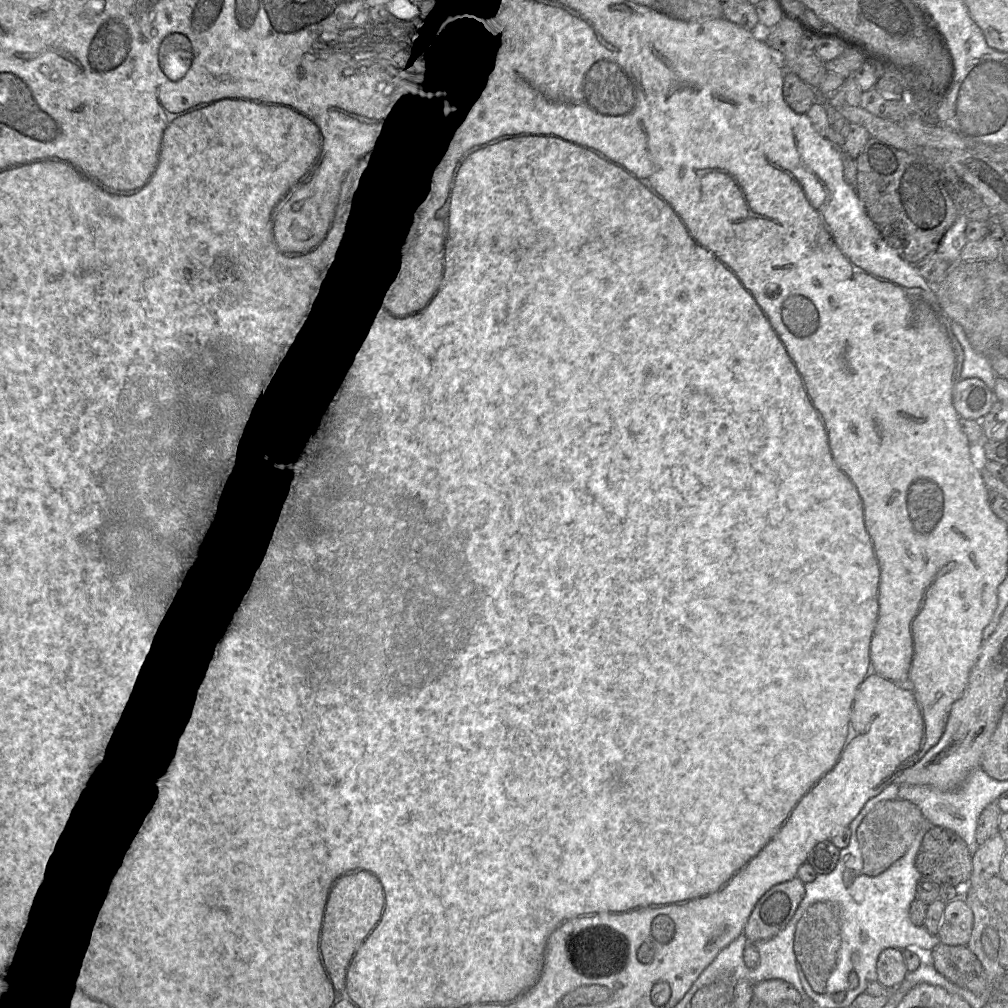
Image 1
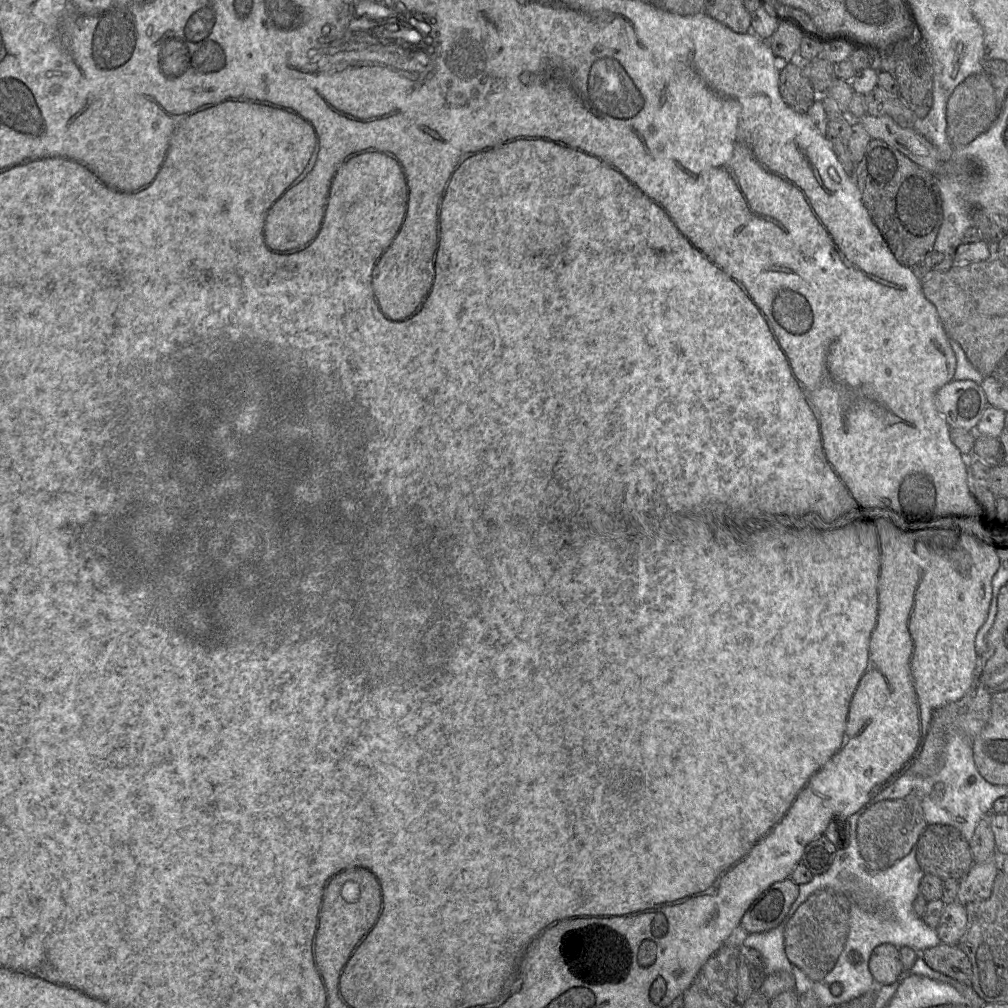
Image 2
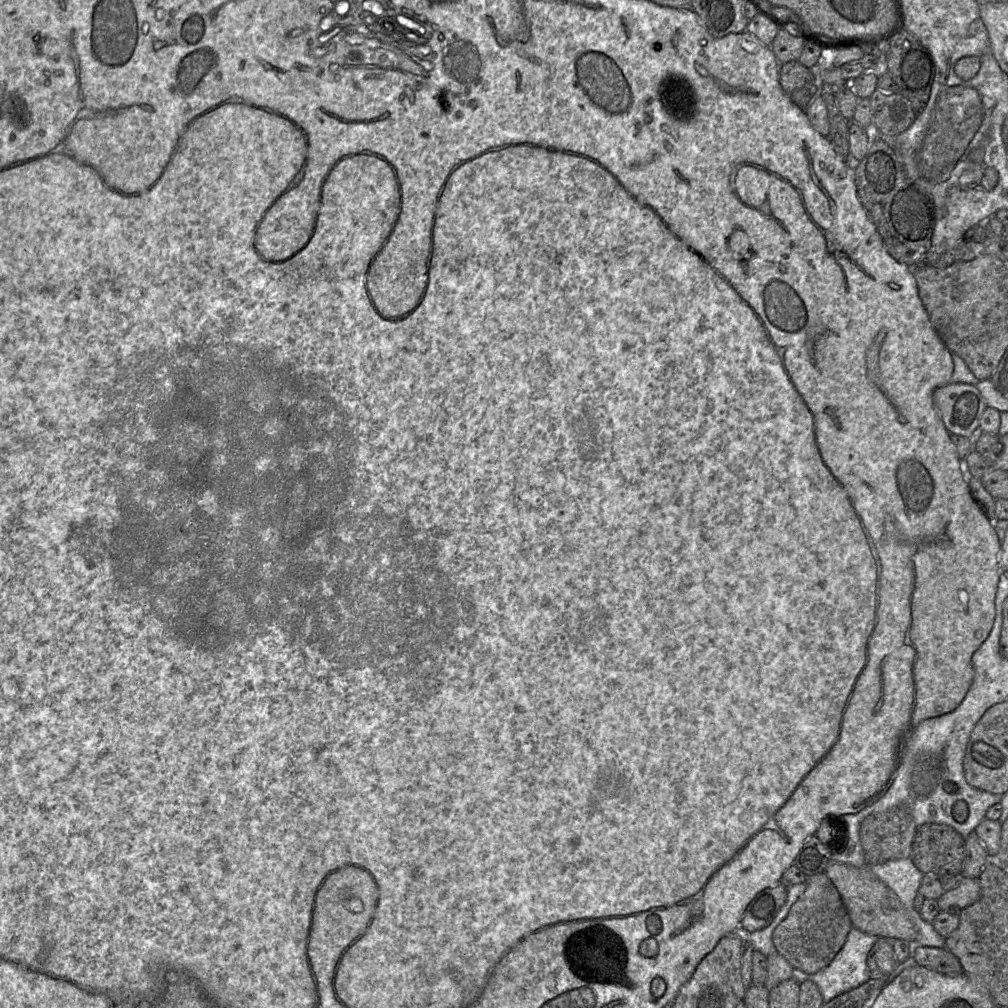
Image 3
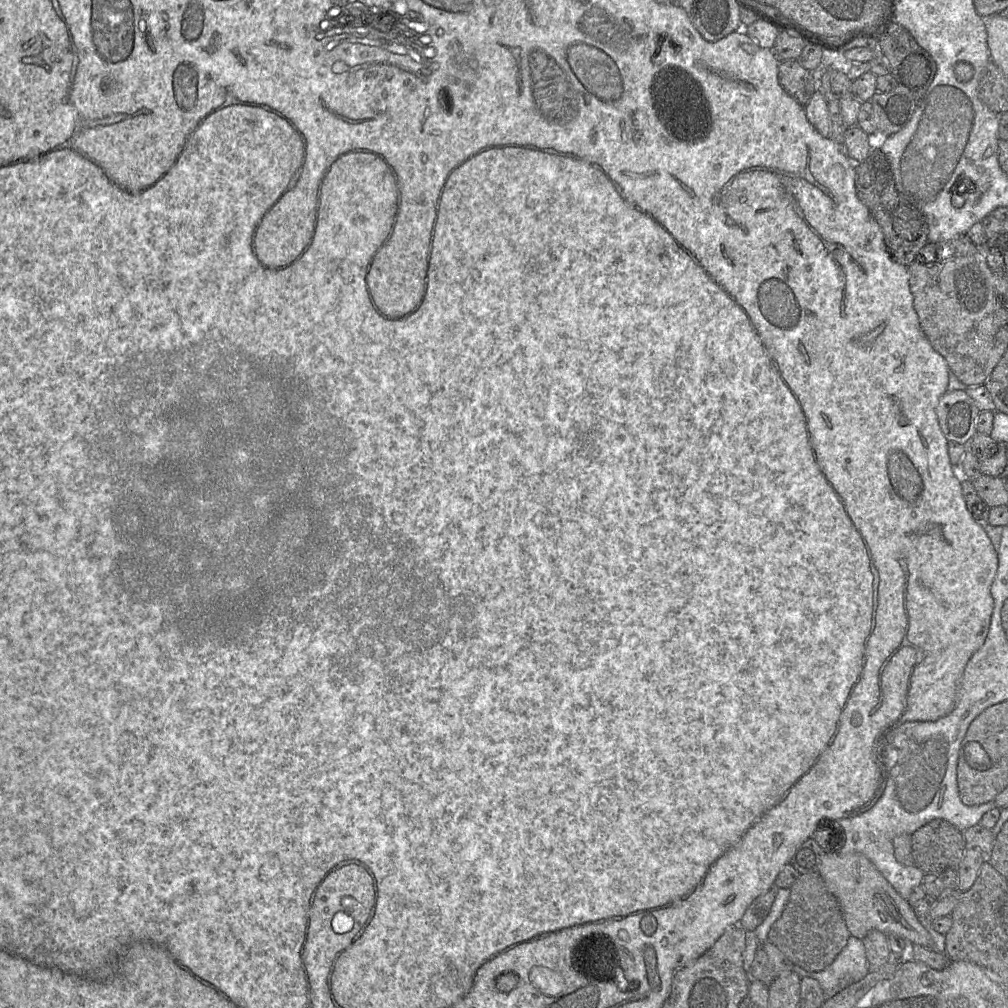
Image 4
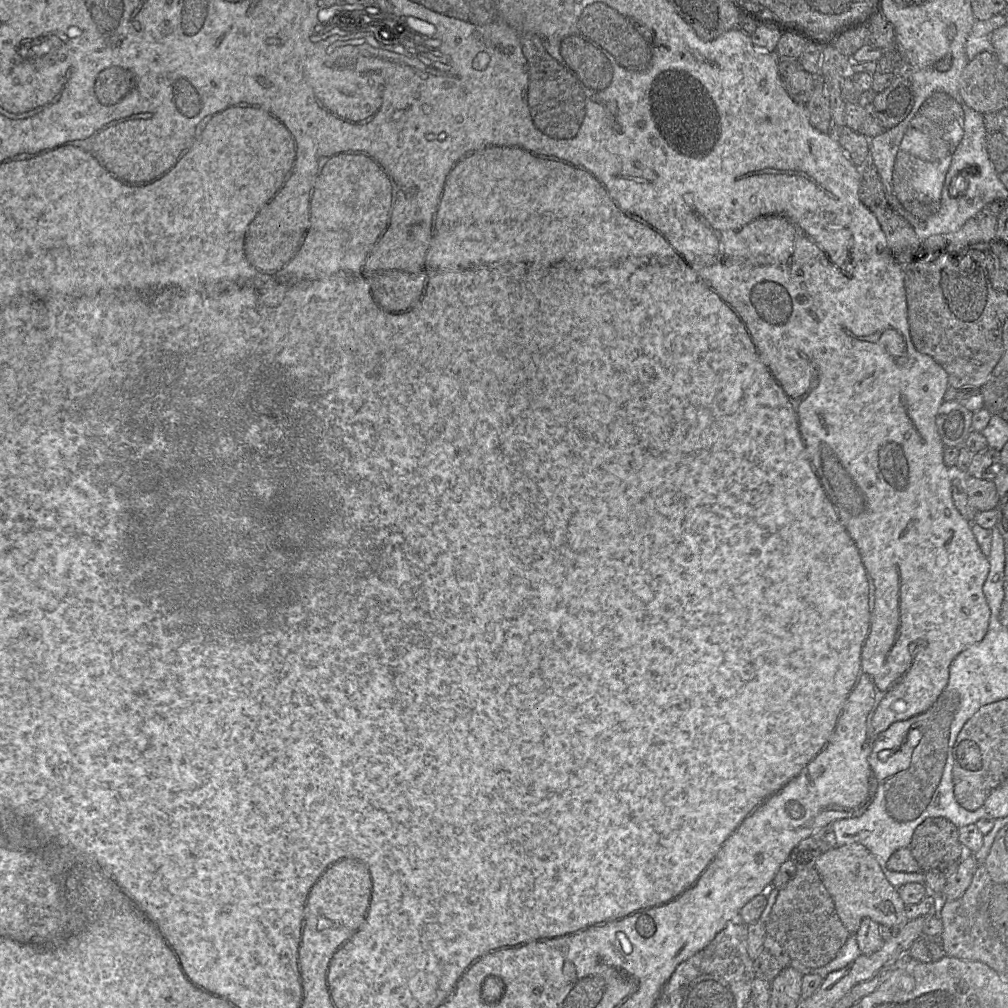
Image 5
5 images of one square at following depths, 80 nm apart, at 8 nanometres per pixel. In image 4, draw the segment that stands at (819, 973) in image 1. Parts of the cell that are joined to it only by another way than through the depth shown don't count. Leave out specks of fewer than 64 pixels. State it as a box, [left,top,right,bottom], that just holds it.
[768,873,850,972]

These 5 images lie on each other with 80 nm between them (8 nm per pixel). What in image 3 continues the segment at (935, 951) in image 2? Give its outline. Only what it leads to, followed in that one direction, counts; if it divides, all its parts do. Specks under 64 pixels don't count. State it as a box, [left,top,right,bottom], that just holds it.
[911,945,963,975]

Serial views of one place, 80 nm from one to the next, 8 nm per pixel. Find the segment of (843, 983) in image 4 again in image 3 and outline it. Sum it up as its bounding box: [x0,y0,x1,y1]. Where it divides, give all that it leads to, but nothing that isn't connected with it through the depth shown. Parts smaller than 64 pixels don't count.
[792,927,878,1003]

